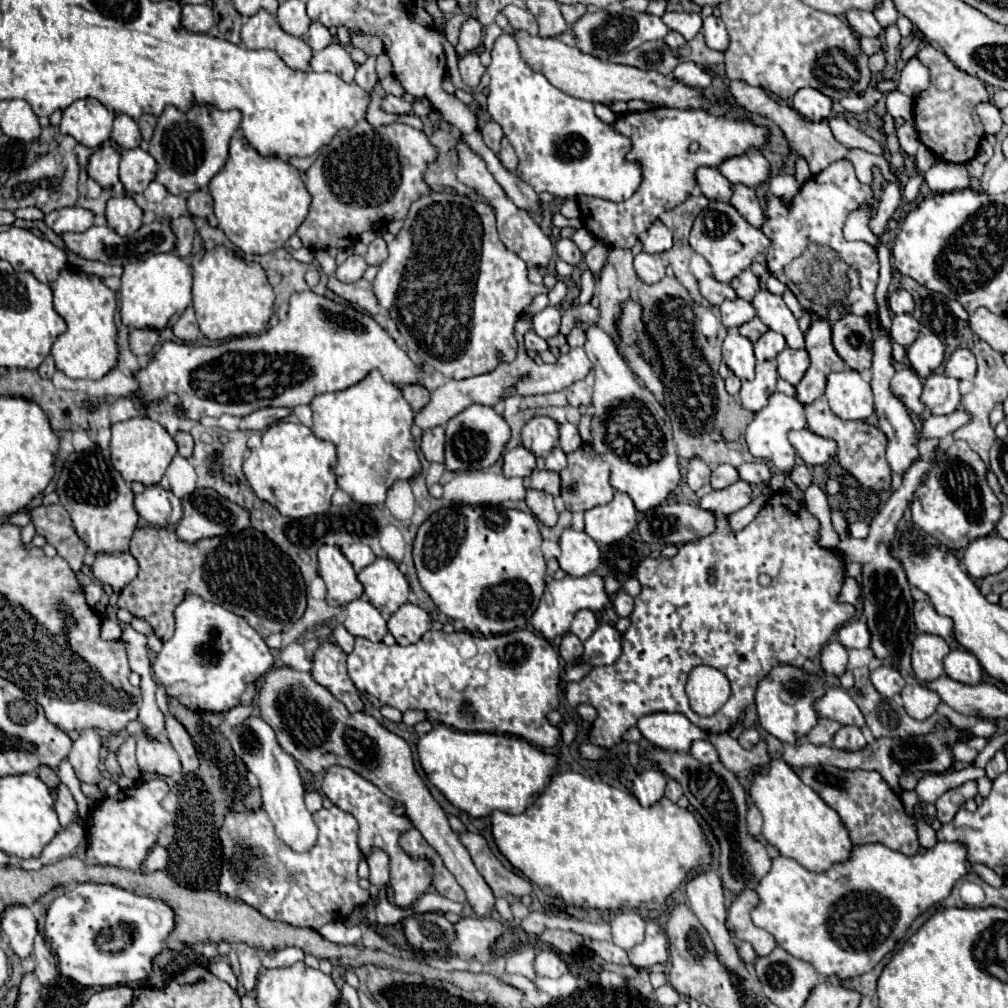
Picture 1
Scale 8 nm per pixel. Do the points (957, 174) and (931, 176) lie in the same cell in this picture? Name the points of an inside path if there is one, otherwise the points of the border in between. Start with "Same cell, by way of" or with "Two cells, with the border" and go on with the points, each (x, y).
Same cell, by way of (944, 177)

